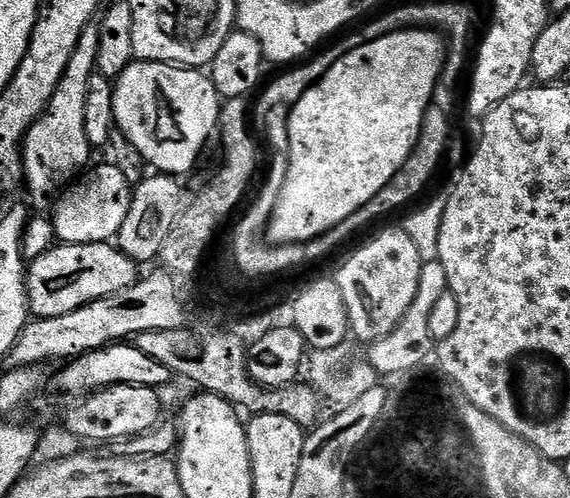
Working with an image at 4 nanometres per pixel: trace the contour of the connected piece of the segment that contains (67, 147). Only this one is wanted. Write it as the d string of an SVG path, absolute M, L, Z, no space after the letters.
M97 26L84 28L68 61L66 75L47 105L46 112L31 125L22 138L20 152L24 187L30 190L31 197L38 203L49 204L55 196L65 191L71 180L87 166L85 163L92 154L88 133L84 129L84 101L88 97L88 81L92 81L96 74L96 53L99 49Z

